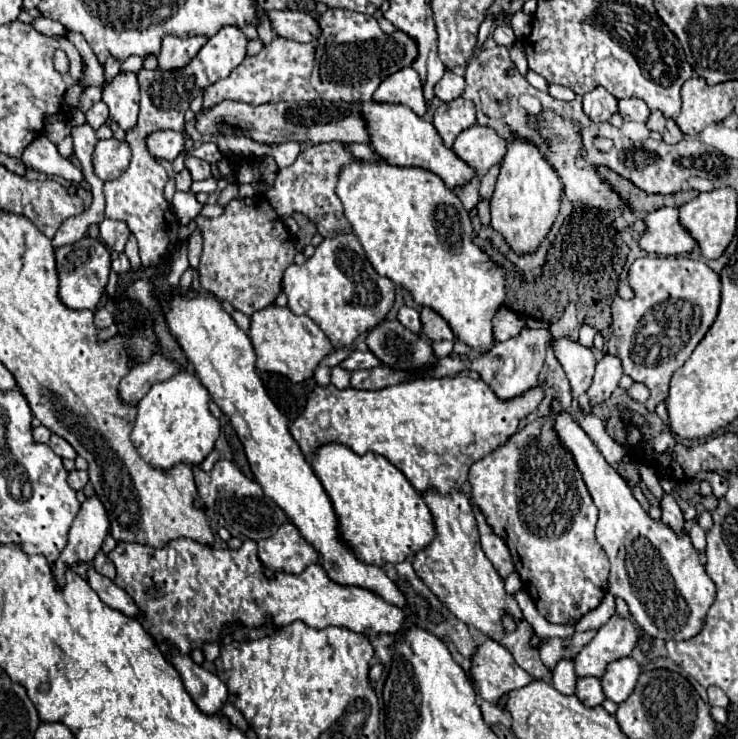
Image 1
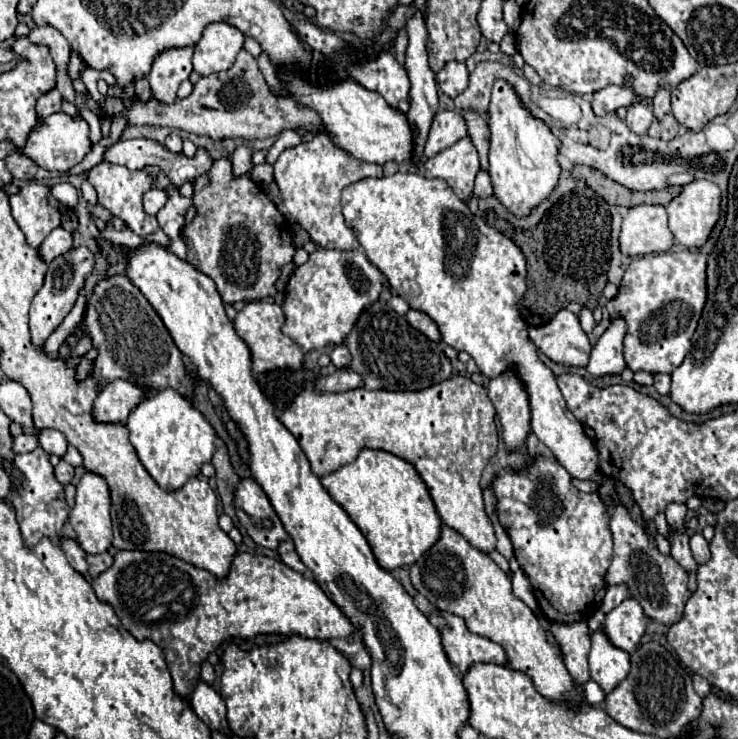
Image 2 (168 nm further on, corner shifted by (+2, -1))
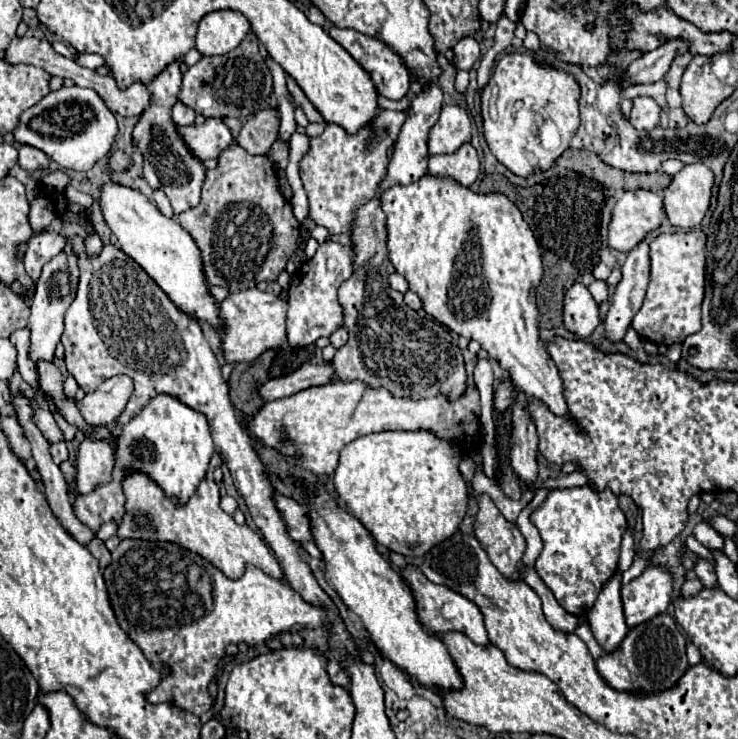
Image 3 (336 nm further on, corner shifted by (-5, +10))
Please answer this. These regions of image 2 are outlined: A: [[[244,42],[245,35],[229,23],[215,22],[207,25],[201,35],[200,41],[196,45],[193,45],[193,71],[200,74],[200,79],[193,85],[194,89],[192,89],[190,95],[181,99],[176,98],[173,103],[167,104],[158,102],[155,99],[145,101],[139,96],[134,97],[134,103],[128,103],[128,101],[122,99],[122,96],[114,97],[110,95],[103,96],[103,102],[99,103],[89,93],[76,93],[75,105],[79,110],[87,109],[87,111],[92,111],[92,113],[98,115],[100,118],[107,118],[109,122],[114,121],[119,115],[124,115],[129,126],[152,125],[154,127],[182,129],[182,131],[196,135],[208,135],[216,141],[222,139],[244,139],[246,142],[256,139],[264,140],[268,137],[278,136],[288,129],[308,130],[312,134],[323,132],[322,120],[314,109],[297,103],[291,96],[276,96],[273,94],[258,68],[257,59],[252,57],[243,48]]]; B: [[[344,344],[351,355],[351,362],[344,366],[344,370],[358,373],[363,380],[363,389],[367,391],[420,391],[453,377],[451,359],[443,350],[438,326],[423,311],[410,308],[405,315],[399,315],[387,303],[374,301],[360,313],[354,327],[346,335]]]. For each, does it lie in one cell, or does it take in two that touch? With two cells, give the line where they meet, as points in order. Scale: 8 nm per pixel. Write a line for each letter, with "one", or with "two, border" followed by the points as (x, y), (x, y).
A: two, border (243, 48), (225, 70), (200, 76)
B: two, border (405, 315), (405, 318), (417, 330), (420, 330), (432, 340), (440, 342)

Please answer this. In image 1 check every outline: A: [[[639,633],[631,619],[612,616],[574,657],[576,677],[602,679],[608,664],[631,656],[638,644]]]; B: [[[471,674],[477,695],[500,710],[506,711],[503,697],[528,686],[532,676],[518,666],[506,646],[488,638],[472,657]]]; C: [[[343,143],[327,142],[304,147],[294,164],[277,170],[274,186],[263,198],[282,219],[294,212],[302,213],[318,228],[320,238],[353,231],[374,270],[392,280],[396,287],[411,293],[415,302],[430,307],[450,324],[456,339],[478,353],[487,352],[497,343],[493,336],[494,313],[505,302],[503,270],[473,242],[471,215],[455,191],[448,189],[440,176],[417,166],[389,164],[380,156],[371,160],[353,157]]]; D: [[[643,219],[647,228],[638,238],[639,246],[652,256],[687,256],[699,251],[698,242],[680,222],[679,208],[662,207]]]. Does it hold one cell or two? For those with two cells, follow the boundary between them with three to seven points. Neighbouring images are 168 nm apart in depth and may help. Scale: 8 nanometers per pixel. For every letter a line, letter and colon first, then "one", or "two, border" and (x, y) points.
A: one
B: one
C: two, border (353, 157), (337, 173), (334, 186), (342, 204), (343, 216), (351, 230)
D: one

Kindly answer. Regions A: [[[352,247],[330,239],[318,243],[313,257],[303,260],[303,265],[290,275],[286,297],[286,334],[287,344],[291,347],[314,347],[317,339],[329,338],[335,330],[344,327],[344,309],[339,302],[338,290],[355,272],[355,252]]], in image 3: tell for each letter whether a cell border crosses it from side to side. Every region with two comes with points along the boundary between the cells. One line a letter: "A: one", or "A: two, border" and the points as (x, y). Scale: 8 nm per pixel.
A: one

